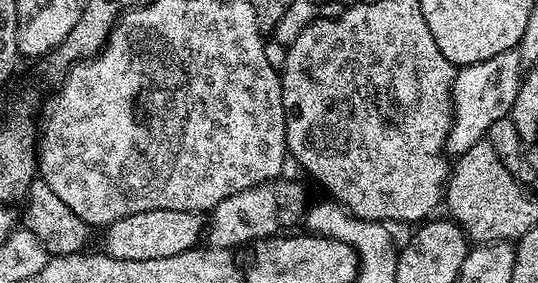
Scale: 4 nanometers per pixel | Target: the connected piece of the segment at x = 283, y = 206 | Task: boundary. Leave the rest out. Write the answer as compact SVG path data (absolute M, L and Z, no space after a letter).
M277 178L266 184L255 184L252 188L230 198L222 198L214 206L206 220L206 244L209 248L236 250L239 244L251 245L257 240L266 240L270 236L281 235L285 230L292 230L296 223L301 223L306 212L304 192L292 180Z

